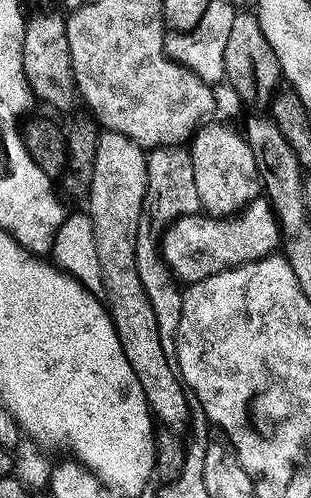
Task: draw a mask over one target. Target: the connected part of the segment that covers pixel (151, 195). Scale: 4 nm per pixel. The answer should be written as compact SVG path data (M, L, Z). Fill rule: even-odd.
M169 146L151 151L147 155L147 174L145 211L150 222L142 222L139 226L136 240L136 264L139 268L139 279L142 280L151 307L154 308L155 319L158 320L160 339L165 347L170 348L175 345L184 297L183 291L176 288L177 283L173 273L161 254L161 239L170 224L182 216L197 213L202 208L202 204L195 187L192 155L187 149Z

